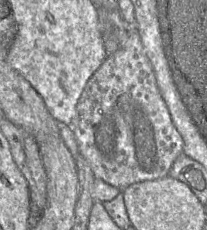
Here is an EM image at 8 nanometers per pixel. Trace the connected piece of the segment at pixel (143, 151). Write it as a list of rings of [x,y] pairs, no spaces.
[[[135,25],[127,28],[124,45],[107,56],[86,83],[70,126],[77,139],[79,152],[87,160],[93,176],[120,190],[134,183],[167,176],[175,159],[183,153],[182,137],[172,123]]]

